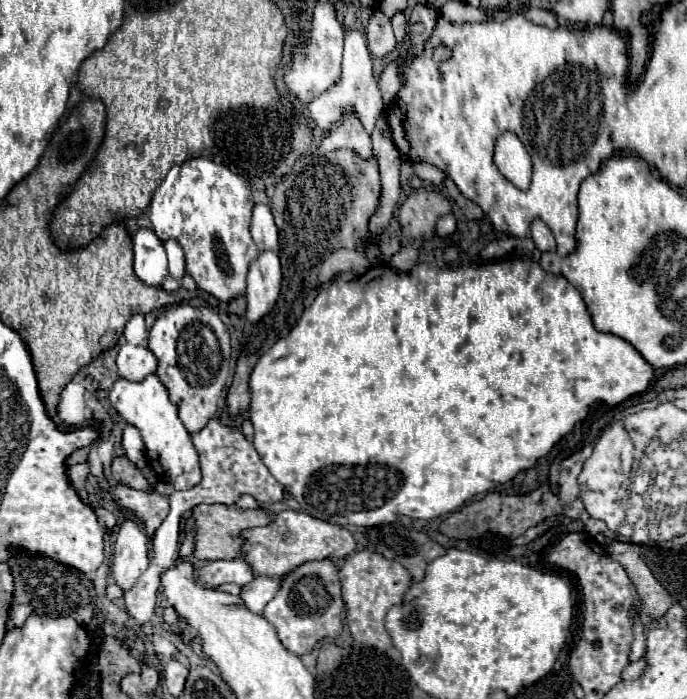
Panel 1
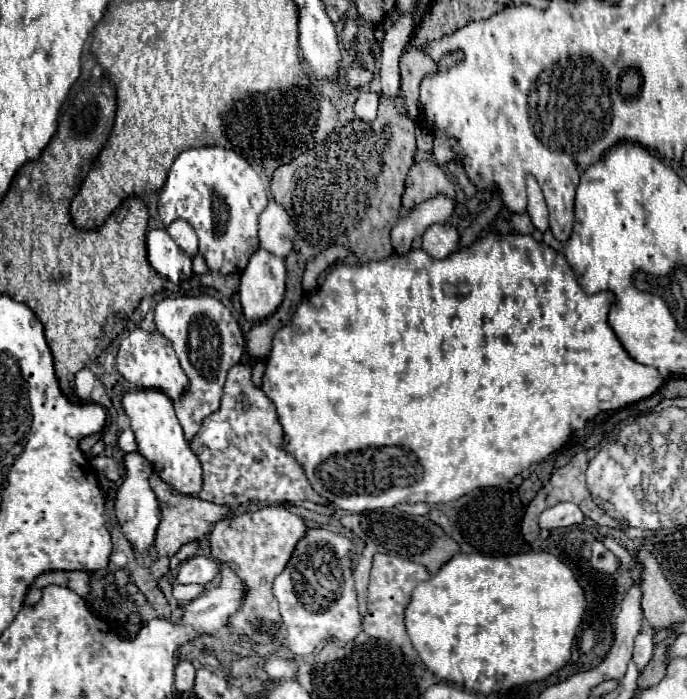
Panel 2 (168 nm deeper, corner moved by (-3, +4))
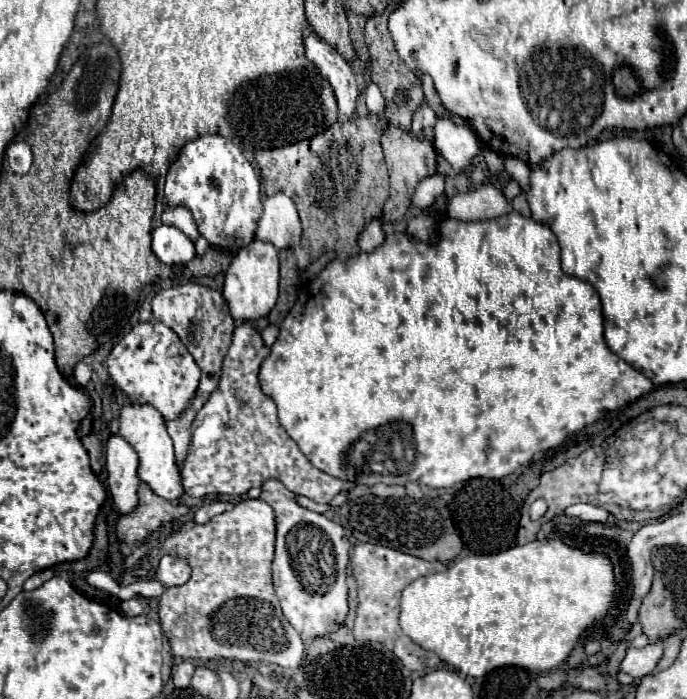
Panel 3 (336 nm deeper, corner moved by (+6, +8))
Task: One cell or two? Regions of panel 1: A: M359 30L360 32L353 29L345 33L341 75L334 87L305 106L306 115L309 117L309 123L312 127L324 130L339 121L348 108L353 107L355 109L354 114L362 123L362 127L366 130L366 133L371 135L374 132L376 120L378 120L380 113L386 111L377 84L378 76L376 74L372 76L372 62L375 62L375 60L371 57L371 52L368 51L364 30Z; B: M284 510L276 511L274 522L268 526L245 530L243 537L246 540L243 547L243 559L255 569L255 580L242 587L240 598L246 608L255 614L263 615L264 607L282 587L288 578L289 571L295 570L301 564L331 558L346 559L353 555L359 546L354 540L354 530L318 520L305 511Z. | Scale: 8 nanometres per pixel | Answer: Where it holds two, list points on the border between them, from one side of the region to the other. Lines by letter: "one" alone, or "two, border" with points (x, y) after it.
A: one
B: two, border (288, 573), (277, 576), (263, 574), (256, 576)

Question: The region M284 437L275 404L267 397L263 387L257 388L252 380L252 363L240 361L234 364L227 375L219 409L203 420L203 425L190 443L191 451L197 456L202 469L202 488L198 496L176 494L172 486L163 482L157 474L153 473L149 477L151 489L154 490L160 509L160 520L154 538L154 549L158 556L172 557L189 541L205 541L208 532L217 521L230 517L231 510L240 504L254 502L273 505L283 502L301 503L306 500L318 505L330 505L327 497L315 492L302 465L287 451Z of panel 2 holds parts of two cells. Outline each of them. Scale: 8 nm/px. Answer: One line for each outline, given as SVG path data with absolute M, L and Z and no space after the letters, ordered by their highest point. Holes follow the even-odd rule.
M240 361L234 364L227 375L219 409L203 420L203 425L190 443L191 451L197 456L202 469L202 488L198 497L206 502L228 506L231 510L247 502L273 505L306 500L318 505L330 505L327 497L315 492L302 465L287 451L284 437L275 404L267 397L263 387L257 388L252 380L252 363Z
M155 473L151 474L149 482L157 497L160 509L160 520L154 538L154 549L159 557L172 557L189 541L205 541L208 532L211 531L218 520L231 516L231 509L228 506L206 502L206 500L201 500L198 496L176 494L172 486L163 482Z

